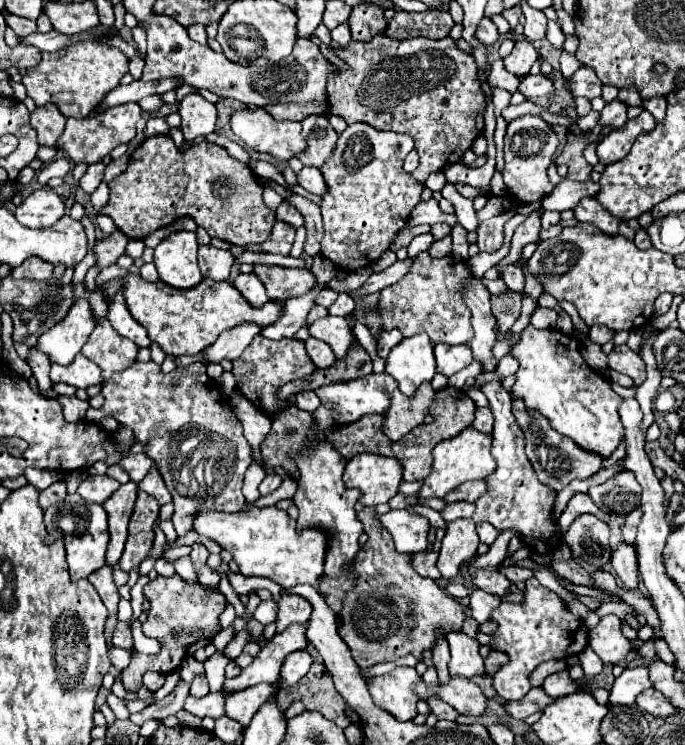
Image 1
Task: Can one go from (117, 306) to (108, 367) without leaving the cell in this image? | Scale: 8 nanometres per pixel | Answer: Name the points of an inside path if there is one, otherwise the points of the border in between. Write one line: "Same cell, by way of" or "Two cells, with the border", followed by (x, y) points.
Two cells, with the border (106, 319), (110, 322), (113, 330), (116, 330), (117, 334), (121, 335), (121, 338), (130, 339), (139, 348)

